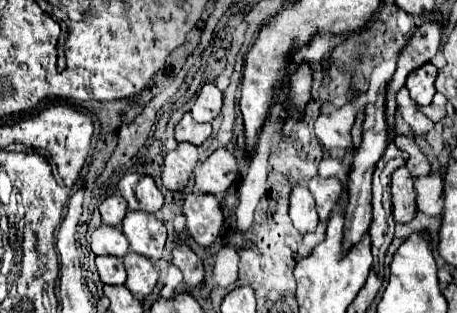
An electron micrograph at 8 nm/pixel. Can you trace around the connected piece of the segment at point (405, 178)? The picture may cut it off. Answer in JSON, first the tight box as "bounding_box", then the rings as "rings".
{"bounding_box":[391,166,417,224],"rings":[[[405,166],[397,168],[397,172],[391,176],[391,192],[393,192],[395,222],[399,222],[399,224],[411,222],[417,212],[417,206],[415,206],[413,178]]]}

